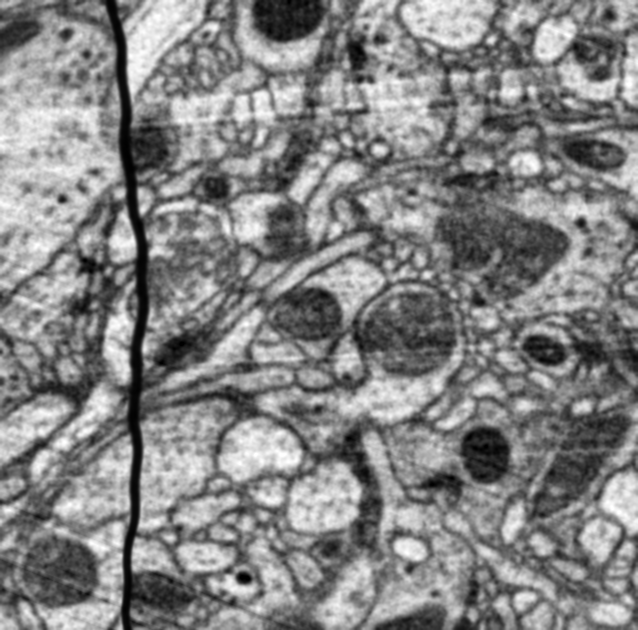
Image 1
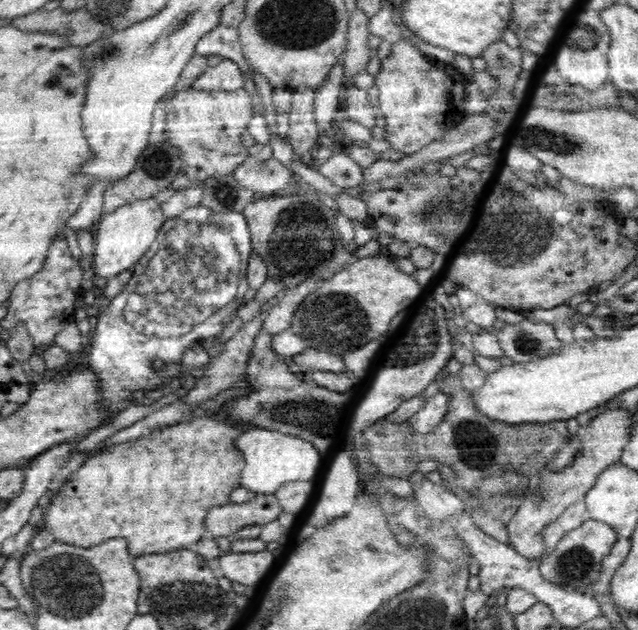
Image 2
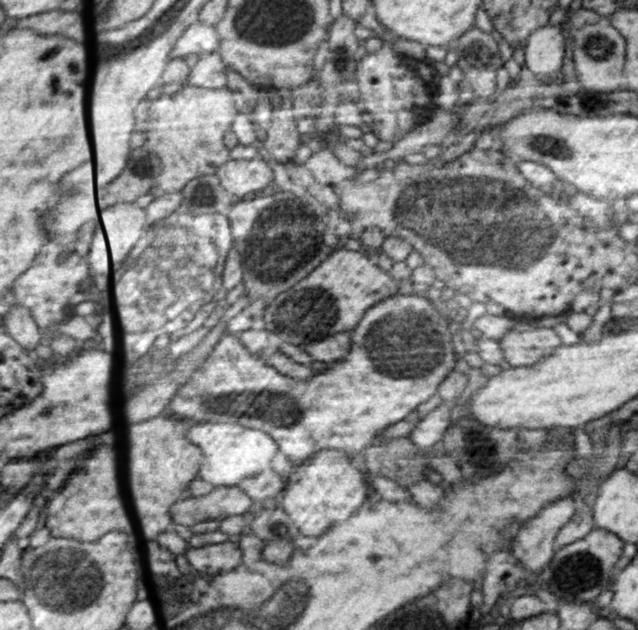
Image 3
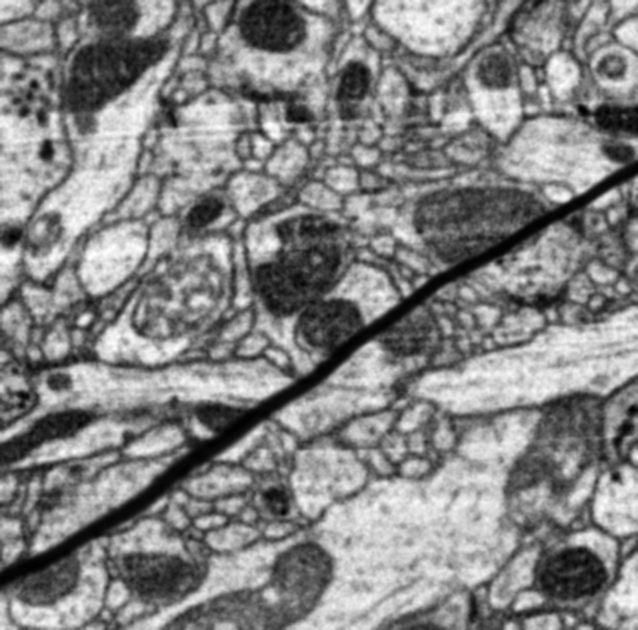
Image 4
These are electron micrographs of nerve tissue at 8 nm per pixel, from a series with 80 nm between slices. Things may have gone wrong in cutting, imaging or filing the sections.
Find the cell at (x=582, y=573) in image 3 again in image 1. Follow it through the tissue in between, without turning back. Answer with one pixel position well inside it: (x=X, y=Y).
(x=600, y=535)

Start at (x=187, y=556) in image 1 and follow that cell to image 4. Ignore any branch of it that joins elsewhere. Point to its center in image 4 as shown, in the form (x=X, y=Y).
(x=233, y=538)

